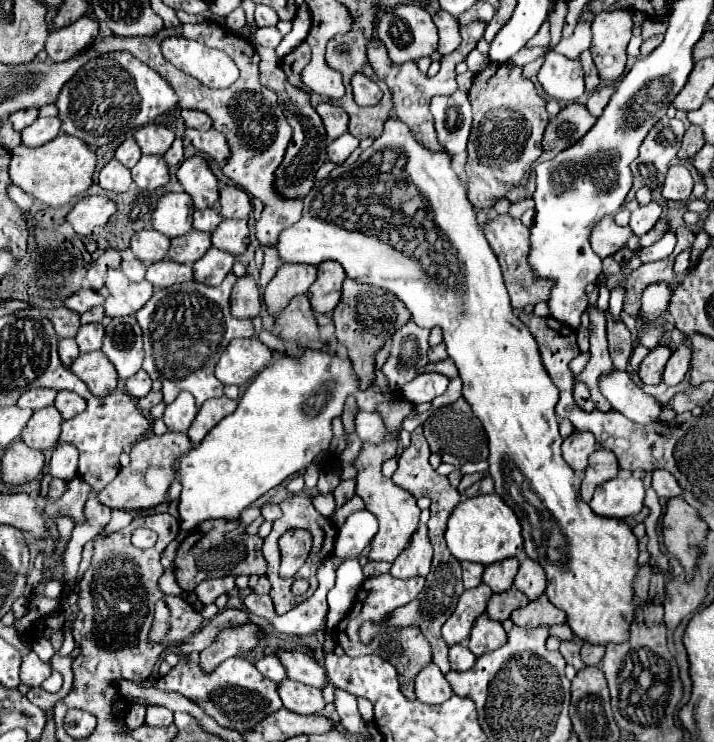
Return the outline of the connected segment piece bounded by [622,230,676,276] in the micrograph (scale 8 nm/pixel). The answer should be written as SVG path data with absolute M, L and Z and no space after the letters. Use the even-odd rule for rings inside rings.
M670 230L662 240L658 240L658 242L652 244L650 248L644 248L644 250L640 250L638 254L634 254L634 256L630 258L630 262L624 266L624 274L622 274L622 276L628 276L628 274L630 274L634 268L638 268L644 260L662 260L662 258L670 256L672 250L674 250L674 246L676 246L676 234L674 234L674 230Z

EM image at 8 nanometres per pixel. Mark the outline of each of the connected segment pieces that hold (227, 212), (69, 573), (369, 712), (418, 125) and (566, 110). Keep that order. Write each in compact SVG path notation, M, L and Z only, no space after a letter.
M224 184L220 188L220 216L222 218L248 218L252 212L252 202L250 196L238 188Z
M86 502L84 520L74 526L72 538L68 542L66 556L64 556L64 576L70 582L76 578L84 544L88 540L92 540L108 524L108 520L110 520L110 510L108 508L104 508L100 502Z
M356 696L356 700L358 700L358 708L360 708L360 714L364 716L364 720L372 722L374 720L374 706L372 706L372 702L362 698L362 696Z
M470 22L466 26L460 28L460 34L462 34L462 44L452 52L452 54L446 54L442 56L442 68L440 72L434 76L434 78L428 78L426 74L422 74L418 70L418 66L414 62L404 62L404 64L390 64L388 60L388 54L386 54L386 48L384 48L384 42L374 38L368 46L368 60L374 68L374 72L378 74L380 80L384 80L392 92L392 100L394 100L394 114L398 114L398 118L412 130L414 138L428 150L442 150L446 152L440 144L438 144L438 138L436 138L436 130L434 130L434 120L432 120L432 114L430 114L430 100L434 96L450 96L452 92L456 92L458 84L456 84L456 64L462 62L468 52L472 48L476 48L478 40L482 38L486 30L486 22Z
M572 102L568 106L564 106L560 110L560 114L548 122L548 128L546 128L544 140L542 140L544 152L542 152L540 160L542 162L552 160L552 156L556 156L558 152L576 144L594 126L594 122L596 122L596 118L588 112L588 108L584 104Z

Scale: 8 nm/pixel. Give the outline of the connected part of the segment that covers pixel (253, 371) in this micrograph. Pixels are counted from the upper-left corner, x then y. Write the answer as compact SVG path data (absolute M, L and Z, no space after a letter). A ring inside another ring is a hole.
M258 338L232 340L216 364L216 378L222 384L242 386L272 362L272 350Z

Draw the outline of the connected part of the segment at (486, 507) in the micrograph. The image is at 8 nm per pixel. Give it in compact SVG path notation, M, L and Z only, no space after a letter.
M498 494L466 498L460 502L448 520L446 544L452 556L460 562L480 562L484 566L500 562L504 558L514 558L524 550L522 526L512 508L508 508Z

